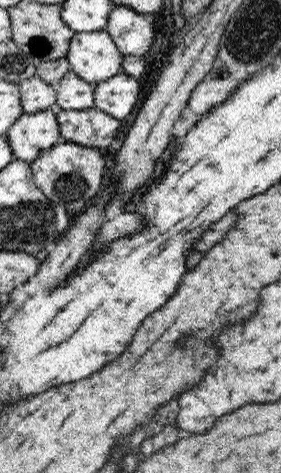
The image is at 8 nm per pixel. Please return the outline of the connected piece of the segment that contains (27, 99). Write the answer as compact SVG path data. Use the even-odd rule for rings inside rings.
M38 76L32 77L18 84L20 102L24 113L40 113L57 108L56 86L49 85Z

